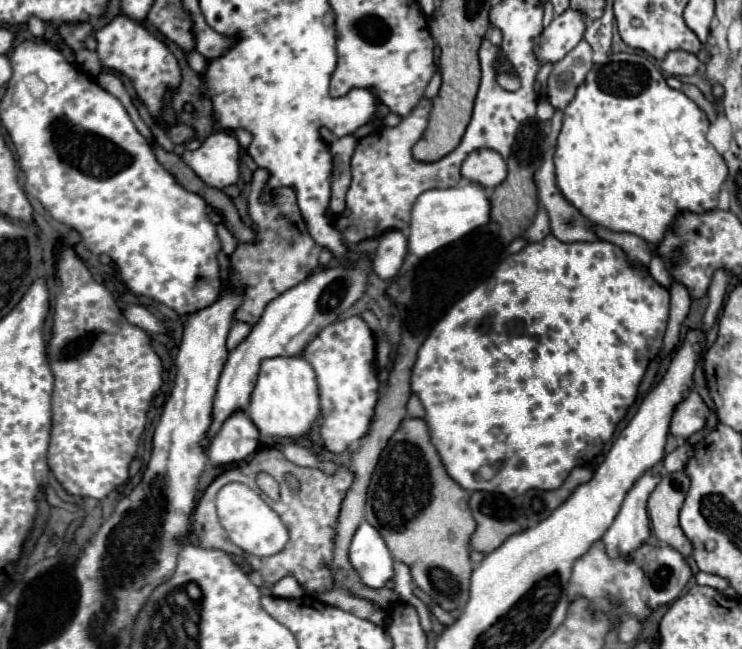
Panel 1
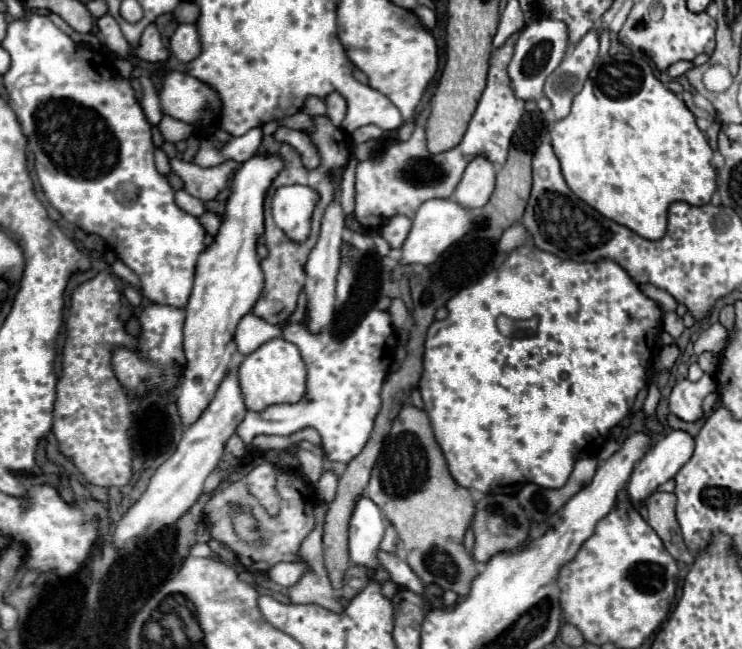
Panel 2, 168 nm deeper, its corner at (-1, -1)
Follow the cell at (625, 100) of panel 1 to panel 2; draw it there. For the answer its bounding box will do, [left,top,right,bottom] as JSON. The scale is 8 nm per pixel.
[551,53,717,239]

